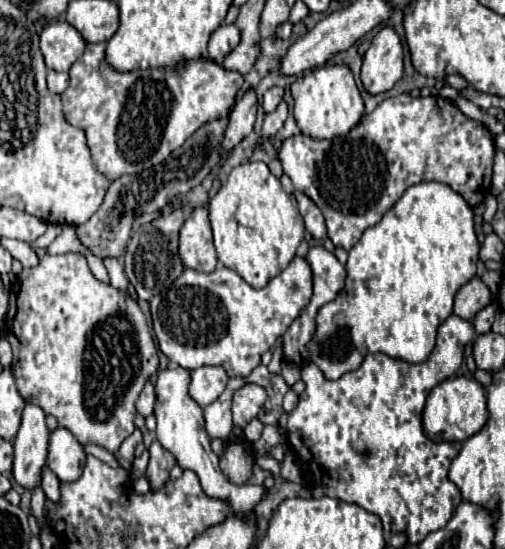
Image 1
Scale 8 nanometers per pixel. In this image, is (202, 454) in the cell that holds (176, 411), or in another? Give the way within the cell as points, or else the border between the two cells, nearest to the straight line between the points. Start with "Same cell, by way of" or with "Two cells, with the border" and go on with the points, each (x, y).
Same cell, by way of (182, 432)

